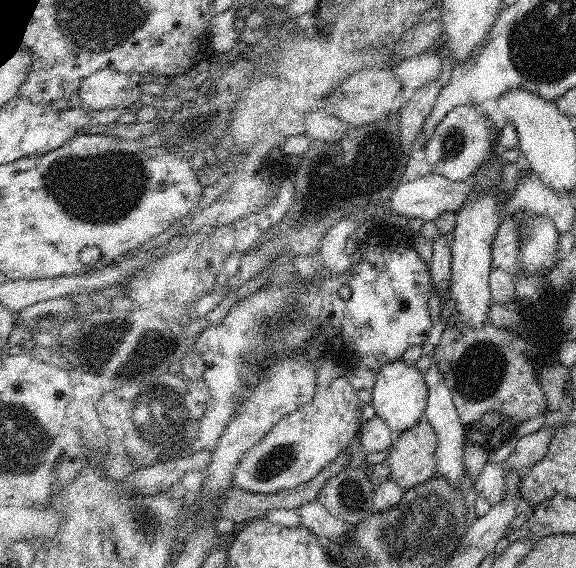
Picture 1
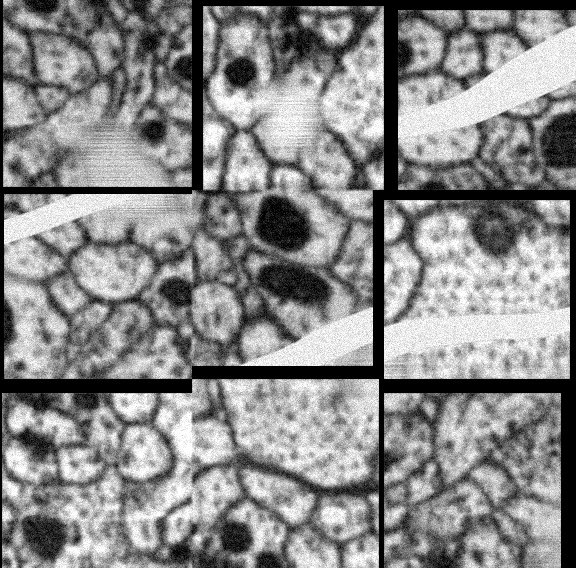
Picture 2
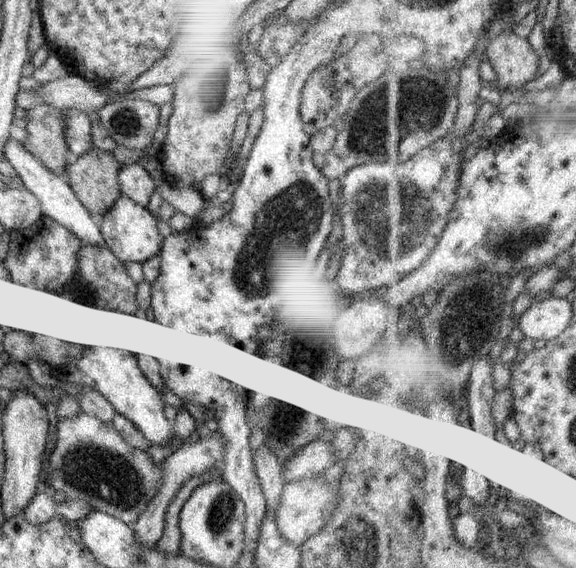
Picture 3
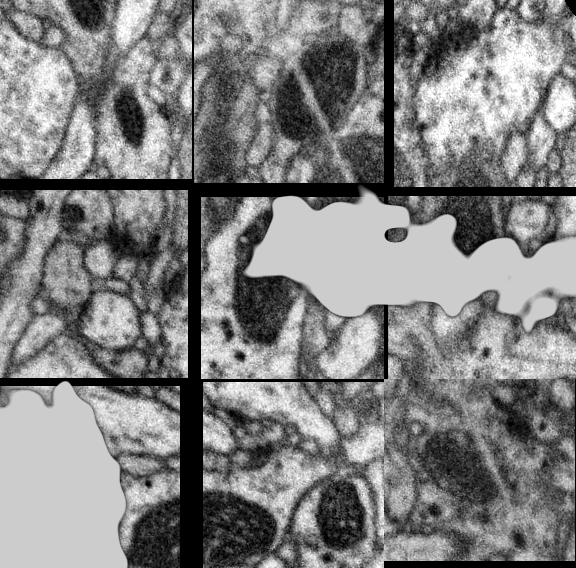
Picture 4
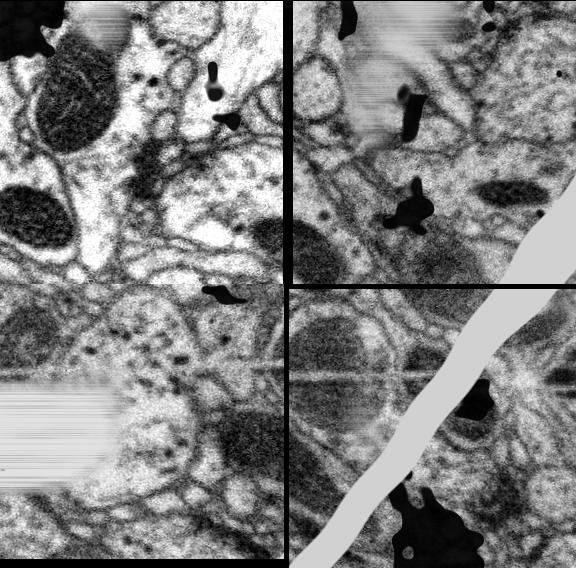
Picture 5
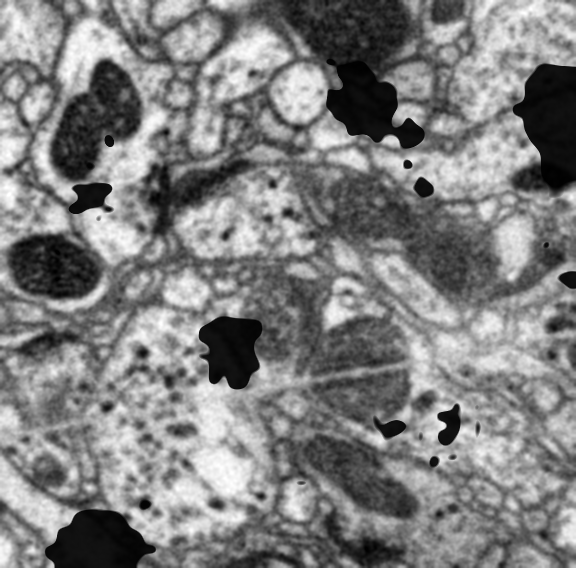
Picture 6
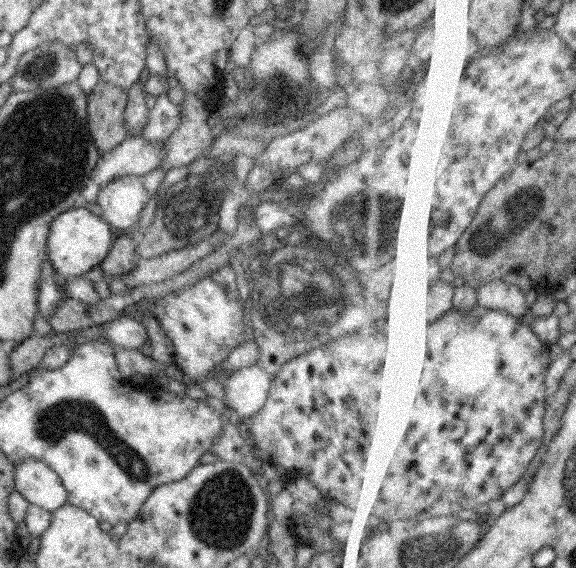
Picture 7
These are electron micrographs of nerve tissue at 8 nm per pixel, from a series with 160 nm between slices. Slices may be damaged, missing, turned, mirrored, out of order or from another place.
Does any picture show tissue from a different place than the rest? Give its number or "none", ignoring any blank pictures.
2

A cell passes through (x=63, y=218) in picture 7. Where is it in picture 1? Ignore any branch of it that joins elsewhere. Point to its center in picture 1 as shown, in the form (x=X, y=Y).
(x=399, y=396)

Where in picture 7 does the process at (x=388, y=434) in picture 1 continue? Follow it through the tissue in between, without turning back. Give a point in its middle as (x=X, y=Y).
(x=135, y=112)

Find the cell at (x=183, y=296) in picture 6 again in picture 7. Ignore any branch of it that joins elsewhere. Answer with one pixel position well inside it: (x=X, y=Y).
(x=245, y=392)

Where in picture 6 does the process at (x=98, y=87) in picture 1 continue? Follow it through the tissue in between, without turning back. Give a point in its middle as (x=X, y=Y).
(x=297, y=503)

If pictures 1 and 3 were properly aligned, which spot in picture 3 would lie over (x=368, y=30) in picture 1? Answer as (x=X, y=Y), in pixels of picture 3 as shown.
(x=361, y=550)

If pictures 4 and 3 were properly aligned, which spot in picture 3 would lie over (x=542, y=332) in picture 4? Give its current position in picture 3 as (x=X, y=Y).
(x=499, y=416)

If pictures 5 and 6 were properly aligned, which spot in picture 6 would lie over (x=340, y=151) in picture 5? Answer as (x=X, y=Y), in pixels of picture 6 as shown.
(x=333, y=153)

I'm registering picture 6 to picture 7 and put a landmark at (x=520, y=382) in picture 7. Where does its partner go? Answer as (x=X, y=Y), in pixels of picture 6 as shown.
(x=233, y=519)

